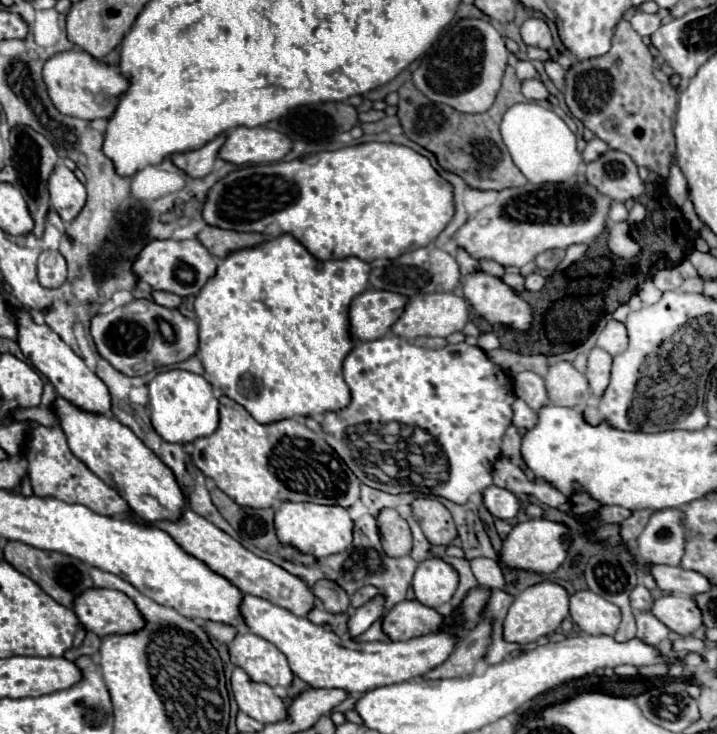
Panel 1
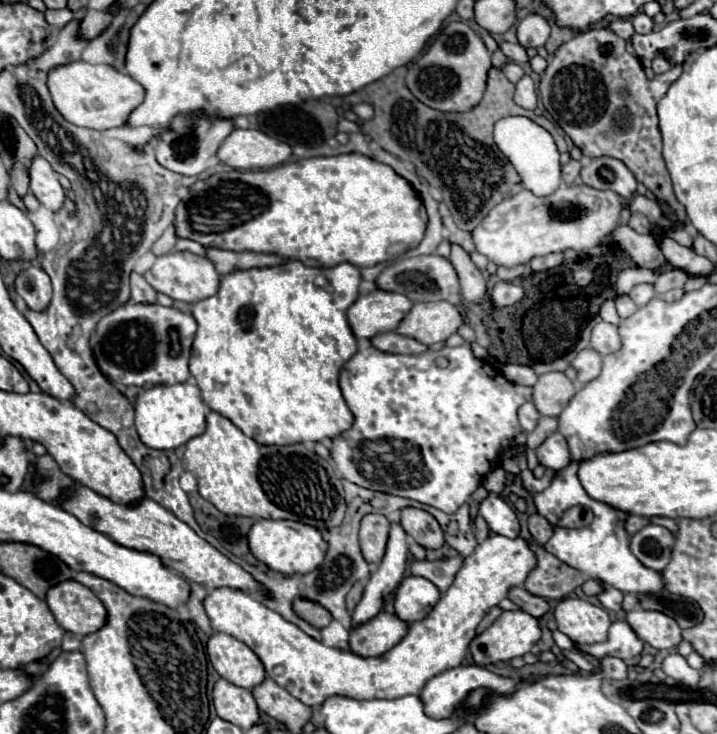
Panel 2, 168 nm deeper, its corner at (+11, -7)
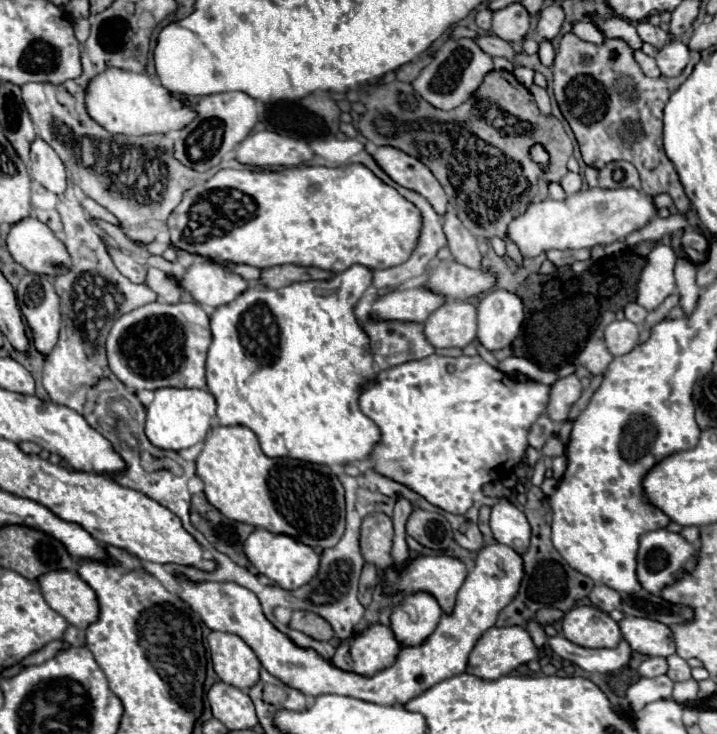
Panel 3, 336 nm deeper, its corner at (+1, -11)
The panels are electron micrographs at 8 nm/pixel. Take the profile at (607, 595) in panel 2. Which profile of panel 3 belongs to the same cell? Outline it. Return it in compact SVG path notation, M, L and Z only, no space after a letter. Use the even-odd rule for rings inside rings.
M595 585L595 587L591 589L589 601L591 601L591 605L595 605L595 607L599 607L601 611L609 613L609 611L613 611L613 609L619 607L621 595L619 595L615 589L607 587L607 585Z

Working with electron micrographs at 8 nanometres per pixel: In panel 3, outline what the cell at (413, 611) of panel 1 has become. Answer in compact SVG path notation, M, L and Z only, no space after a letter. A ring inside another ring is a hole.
M371 625L359 635L337 645L335 655L329 659L331 665L353 671L357 675L375 675L381 669L391 667L395 655L399 651L399 643L393 637L393 631L387 625Z

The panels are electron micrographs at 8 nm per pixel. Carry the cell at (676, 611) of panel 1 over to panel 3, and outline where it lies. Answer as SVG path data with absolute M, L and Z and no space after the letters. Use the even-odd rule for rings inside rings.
M623 617L619 621L623 639L635 653L647 657L669 657L675 653L671 629L659 621L643 617Z

